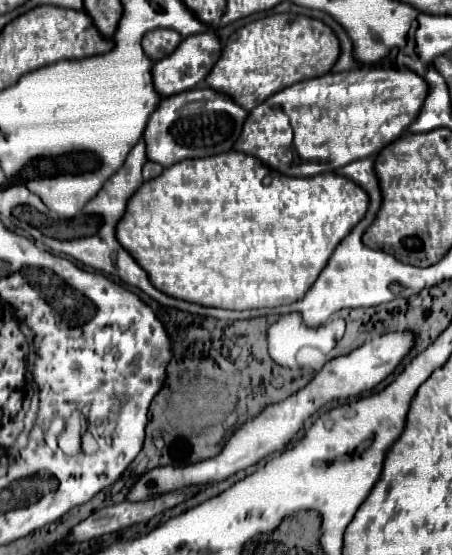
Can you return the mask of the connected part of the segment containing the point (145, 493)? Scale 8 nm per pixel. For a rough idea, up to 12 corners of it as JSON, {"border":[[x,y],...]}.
{"border":[[385,333],[249,419],[217,457],[155,467],[127,501],[217,483],[283,451],[319,407],[379,385],[413,347]]}

